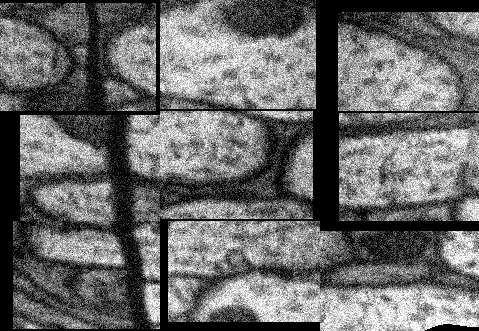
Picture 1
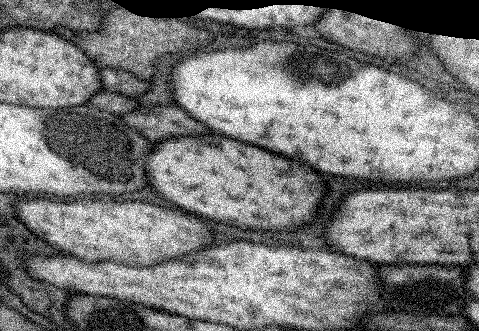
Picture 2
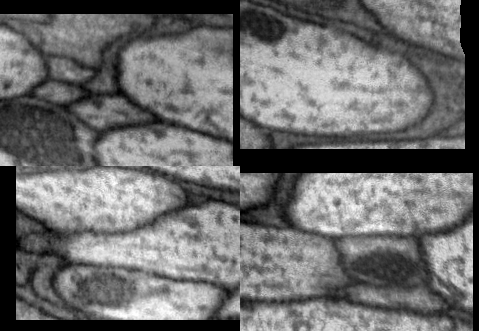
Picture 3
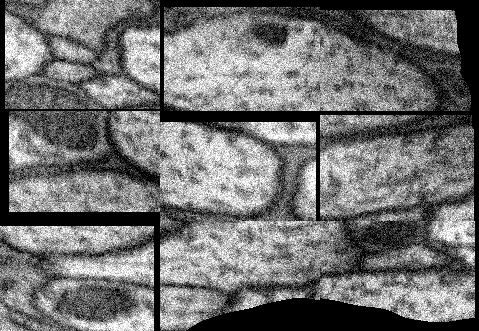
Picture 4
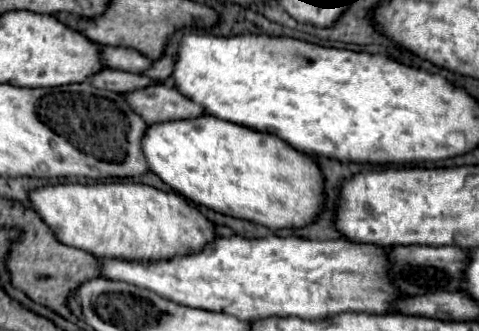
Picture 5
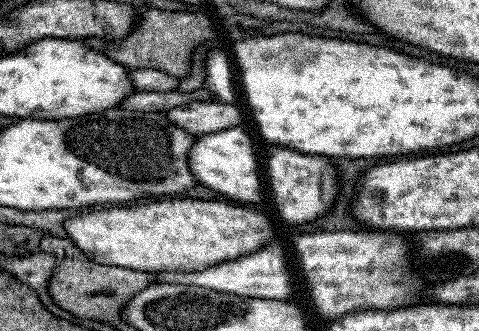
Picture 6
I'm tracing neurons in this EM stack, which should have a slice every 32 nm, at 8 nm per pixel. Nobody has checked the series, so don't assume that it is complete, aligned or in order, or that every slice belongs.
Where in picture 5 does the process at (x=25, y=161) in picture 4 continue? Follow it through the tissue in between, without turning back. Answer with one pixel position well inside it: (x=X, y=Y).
(x=76, y=130)

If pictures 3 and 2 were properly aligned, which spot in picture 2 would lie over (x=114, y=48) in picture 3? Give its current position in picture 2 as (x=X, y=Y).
(x=175, y=64)

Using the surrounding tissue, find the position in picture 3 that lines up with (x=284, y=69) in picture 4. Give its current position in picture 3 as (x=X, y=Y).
(x=278, y=66)

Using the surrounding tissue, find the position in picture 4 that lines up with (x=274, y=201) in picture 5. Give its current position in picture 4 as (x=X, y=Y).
(x=241, y=193)

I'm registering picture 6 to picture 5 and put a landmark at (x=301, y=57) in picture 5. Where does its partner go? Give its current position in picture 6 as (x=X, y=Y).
(x=300, y=51)

